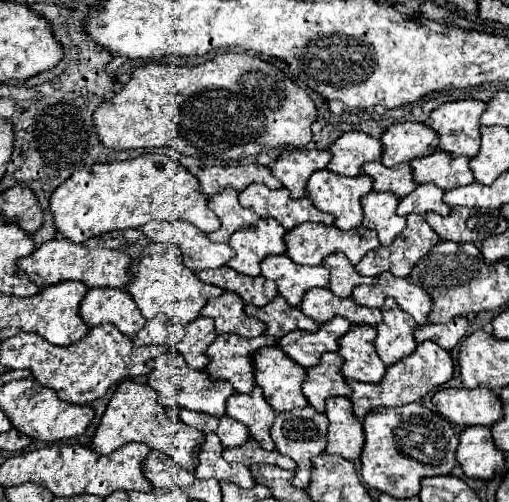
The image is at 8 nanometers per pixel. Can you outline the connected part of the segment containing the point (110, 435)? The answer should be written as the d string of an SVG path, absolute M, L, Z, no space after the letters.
M123 380L111 402L107 404L107 410L101 418L101 424L97 426L97 432L93 436L91 442L91 450L105 456L115 452L117 448L121 448L127 442L145 442L149 448L159 450L163 454L167 454L169 458L175 460L177 466L193 472L197 466L197 452L199 446L203 444L205 436L203 432L189 428L181 422L173 422L167 414L167 408L163 408L157 402L157 392L151 390L147 384L139 384L135 380Z

